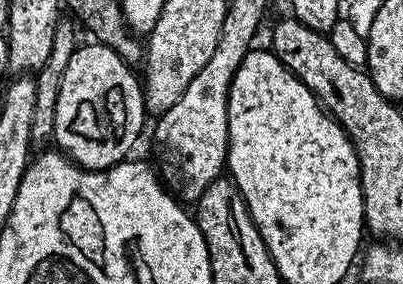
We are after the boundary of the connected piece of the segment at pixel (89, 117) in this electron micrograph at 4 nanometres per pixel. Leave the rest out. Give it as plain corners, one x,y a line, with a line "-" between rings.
89,42
89,47
77,46
70,65
66,65
66,77
62,77
62,89
58,93
58,109
54,113
54,143
79,167
87,171
104,171
129,158
128,150
136,143
144,127
144,92
139,78
132,76
133,68
114,53
114,49
101,43

